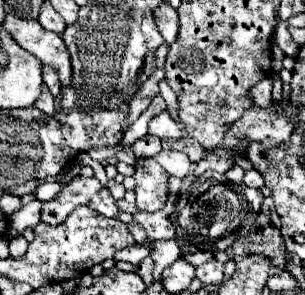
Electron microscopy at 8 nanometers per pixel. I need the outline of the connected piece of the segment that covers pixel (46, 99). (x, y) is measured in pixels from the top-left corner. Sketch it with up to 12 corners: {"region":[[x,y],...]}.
{"region":[[45,84],[35,108],[49,116],[55,112],[55,102]]}

